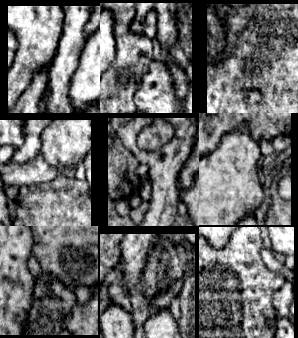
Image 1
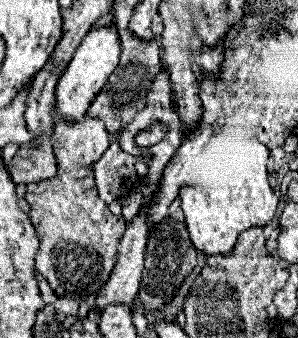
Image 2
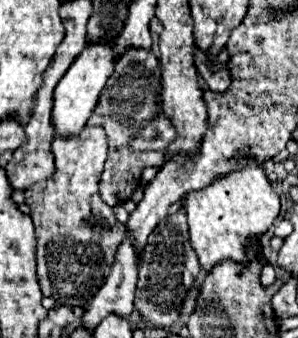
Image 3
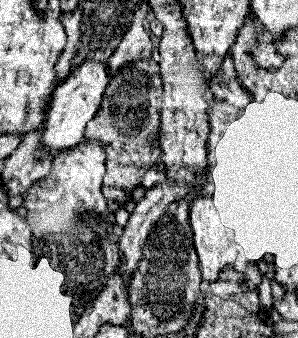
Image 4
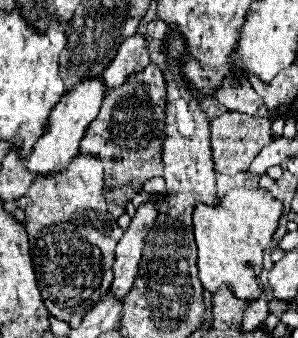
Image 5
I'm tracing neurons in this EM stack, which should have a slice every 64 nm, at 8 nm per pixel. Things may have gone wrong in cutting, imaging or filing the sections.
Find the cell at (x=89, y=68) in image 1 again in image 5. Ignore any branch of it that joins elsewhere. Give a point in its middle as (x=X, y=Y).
(x=59, y=147)

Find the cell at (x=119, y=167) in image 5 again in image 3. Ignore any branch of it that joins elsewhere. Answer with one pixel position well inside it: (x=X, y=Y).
(x=131, y=98)

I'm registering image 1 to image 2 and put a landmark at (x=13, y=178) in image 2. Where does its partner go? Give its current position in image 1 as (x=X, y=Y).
(x=4, y=185)

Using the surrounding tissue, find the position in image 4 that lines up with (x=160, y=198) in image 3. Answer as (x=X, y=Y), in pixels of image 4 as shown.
(x=160, y=198)

